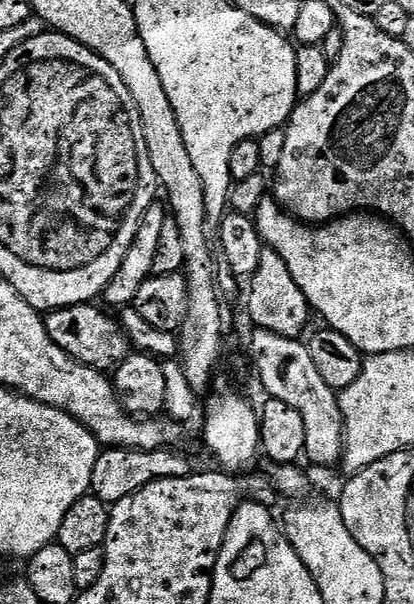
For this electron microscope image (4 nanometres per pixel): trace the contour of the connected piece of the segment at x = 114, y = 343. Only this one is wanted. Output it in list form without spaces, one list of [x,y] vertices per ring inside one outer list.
[[[88,302],[75,307],[60,307],[49,312],[44,319],[46,332],[52,342],[60,345],[60,349],[64,349],[64,353],[68,353],[76,361],[97,371],[110,373],[131,355],[132,346],[119,320],[101,306],[94,306],[98,305]]]

